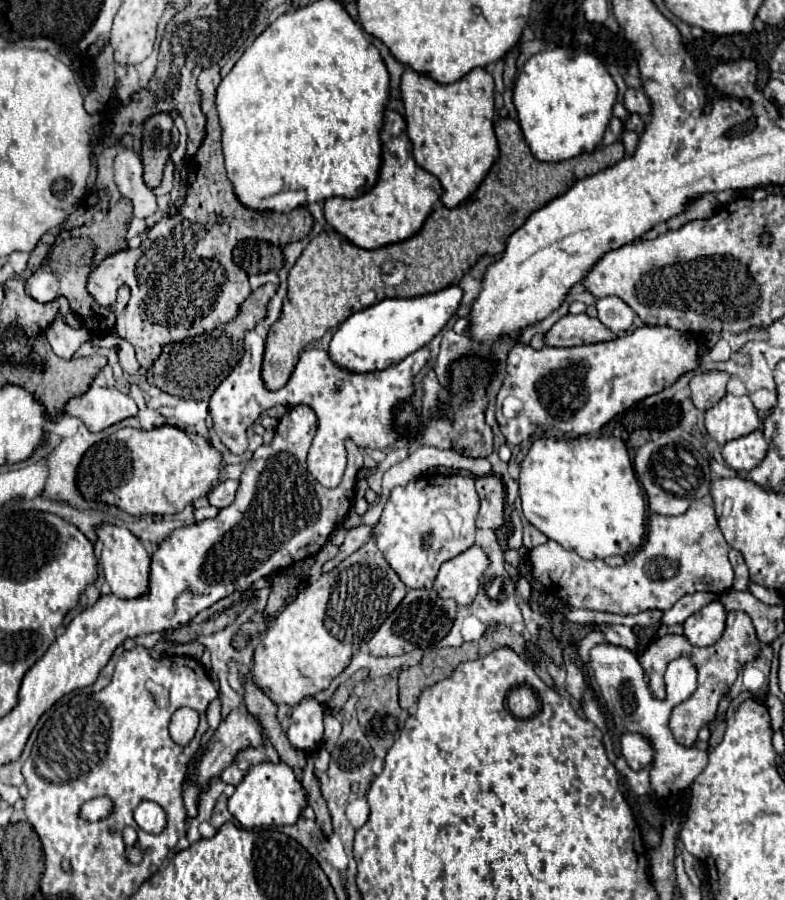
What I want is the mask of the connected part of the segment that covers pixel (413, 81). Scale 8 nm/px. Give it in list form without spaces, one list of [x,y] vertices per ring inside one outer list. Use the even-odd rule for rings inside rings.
[[[411,67],[403,73],[401,95],[405,103],[407,133],[413,141],[413,157],[441,181],[445,189],[441,201],[445,207],[457,207],[473,195],[493,161],[499,157],[493,131],[493,89],[493,77],[485,69],[473,69],[449,85],[441,85]]]

